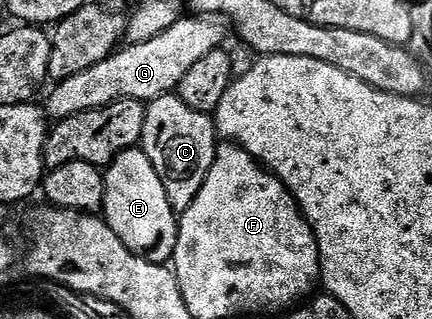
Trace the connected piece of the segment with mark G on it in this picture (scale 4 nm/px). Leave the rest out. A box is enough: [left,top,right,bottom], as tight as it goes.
[46,16,228,120]

